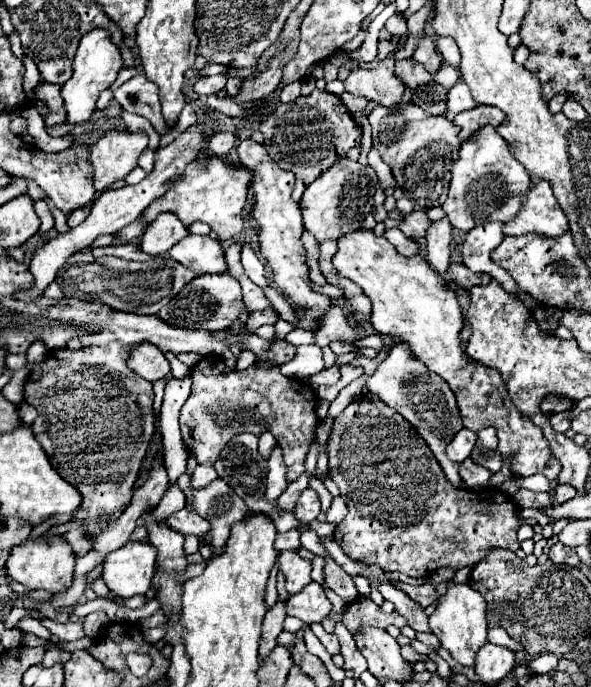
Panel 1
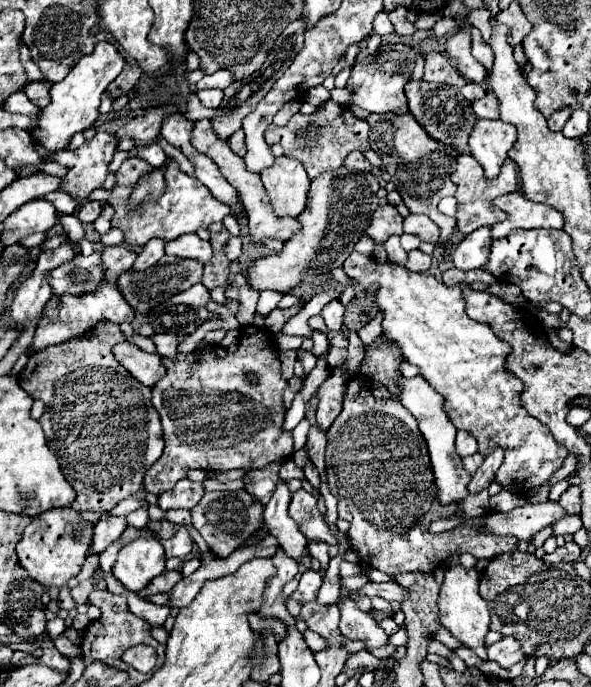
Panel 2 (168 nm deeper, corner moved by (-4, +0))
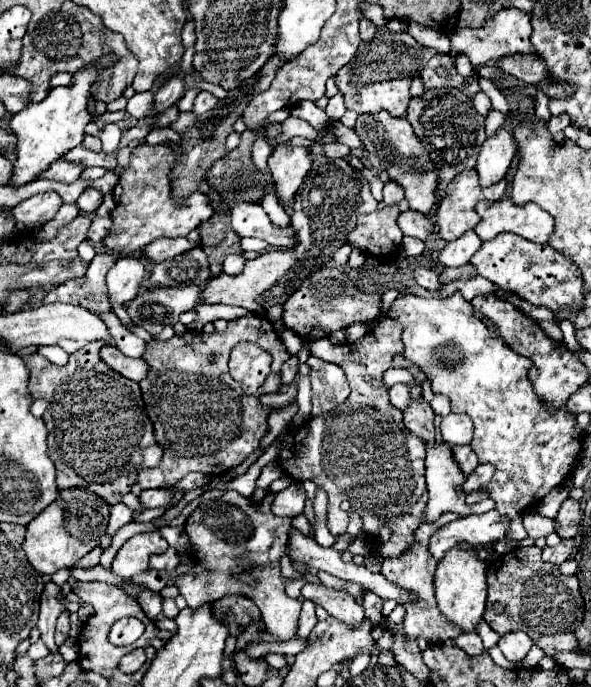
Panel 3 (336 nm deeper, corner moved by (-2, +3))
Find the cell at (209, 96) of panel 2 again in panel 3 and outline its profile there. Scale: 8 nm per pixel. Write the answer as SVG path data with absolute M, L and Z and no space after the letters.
M201 90L201 92L197 94L197 98L195 98L195 104L193 104L193 114L201 116L203 112L211 110L215 104L217 104L217 98L215 98L211 92L205 92L205 90Z

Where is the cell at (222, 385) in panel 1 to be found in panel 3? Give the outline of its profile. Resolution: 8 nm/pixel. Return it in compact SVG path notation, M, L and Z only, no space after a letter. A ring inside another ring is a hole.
M247 312L241 318L229 320L225 332L205 334L205 332L187 330L185 334L175 334L173 338L169 338L165 342L157 340L157 338L147 342L141 358L147 362L149 374L145 380L139 382L139 386L141 386L141 396L145 402L145 412L147 412L149 420L153 422L155 440L163 448L163 458L161 458L159 466L141 470L137 484L143 490L145 488L165 488L165 486L179 482L189 472L201 472L201 474L213 476L213 466L215 466L215 472L225 472L225 470L241 464L253 450L259 448L259 440L267 434L267 416L271 410L259 402L259 396L267 394L267 392L275 392L281 386L281 376L279 376L281 364L289 356L291 354L279 340L271 322L265 316L255 314L255 312ZM245 340L257 342L261 348L265 348L273 356L271 374L265 378L263 386L253 396L243 394L243 390L235 384L235 380L227 372L227 360L229 360L231 348L237 342L245 342ZM211 356L217 356L217 362L211 362Z

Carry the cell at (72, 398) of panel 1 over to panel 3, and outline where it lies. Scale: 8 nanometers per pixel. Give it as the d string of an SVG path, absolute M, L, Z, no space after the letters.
M97 342L87 344L79 352L71 354L65 366L57 366L37 352L23 356L23 360L31 370L29 392L33 398L45 398L49 402L43 420L49 430L49 458L57 468L59 490L89 488L89 492L97 492L107 504L113 506L131 490L141 468L153 468L161 462L161 448L157 448L157 442L153 440L153 424L145 414L139 384L111 370L99 356L101 346L103 344Z

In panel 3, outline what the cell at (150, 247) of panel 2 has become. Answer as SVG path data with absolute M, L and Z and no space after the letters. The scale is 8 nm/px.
M127 256L127 258L119 258L117 264L107 272L107 288L109 288L109 300L113 312L125 324L131 324L125 312L125 304L135 298L139 284L147 276L147 270L149 266L145 258Z

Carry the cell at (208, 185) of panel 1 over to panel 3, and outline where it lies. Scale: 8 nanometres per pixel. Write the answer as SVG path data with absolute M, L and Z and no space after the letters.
M141 144L131 152L131 162L127 168L123 168L119 182L113 190L113 198L115 198L113 226L109 228L107 236L101 240L105 248L119 252L121 256L135 256L157 238L187 236L201 222L209 220L213 208L209 208L205 194L195 192L193 196L187 198L187 206L173 204L171 180L169 180L169 172L173 164L175 164L175 152L167 144L161 146Z

